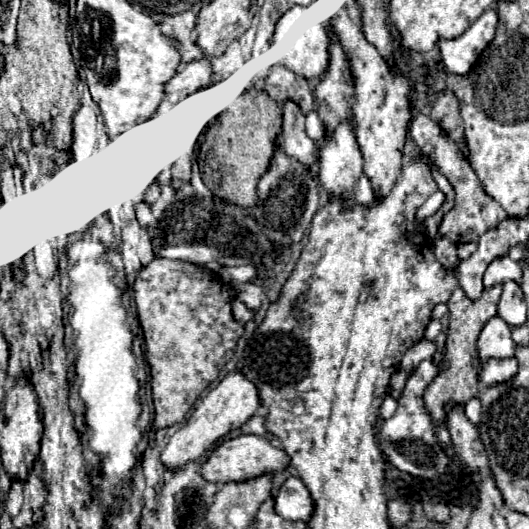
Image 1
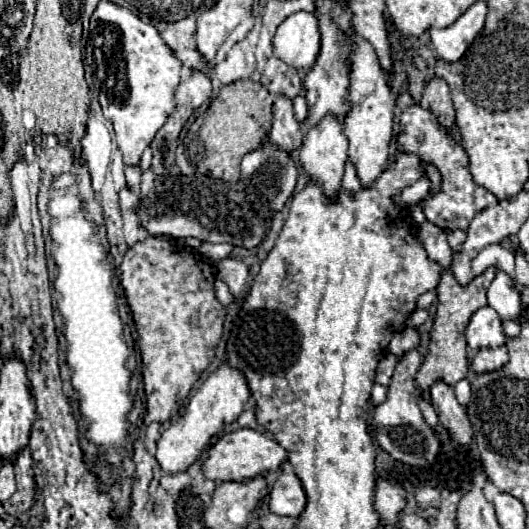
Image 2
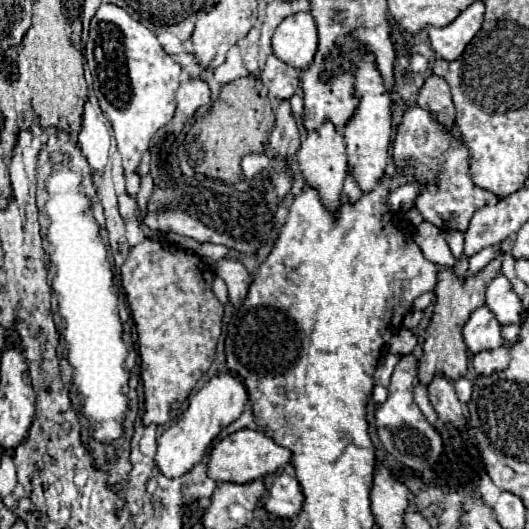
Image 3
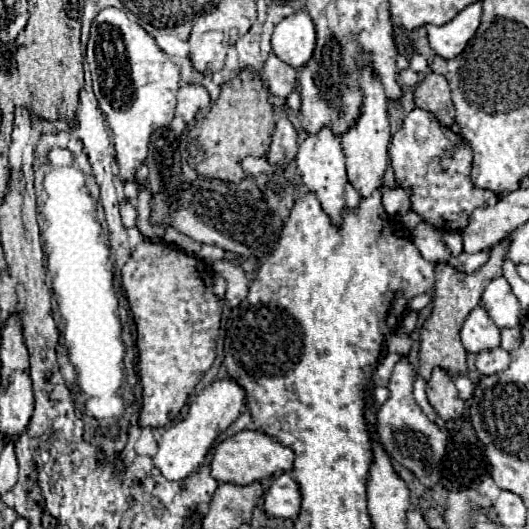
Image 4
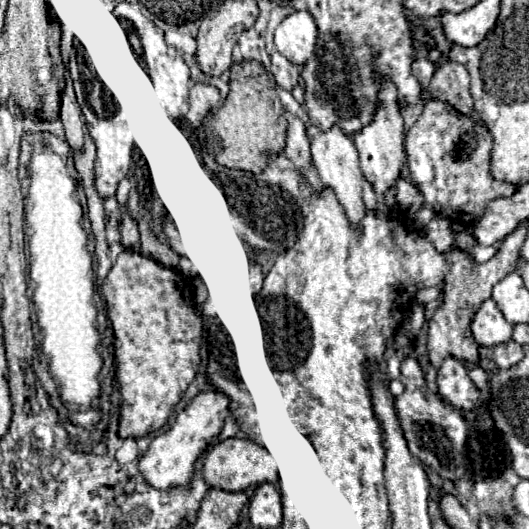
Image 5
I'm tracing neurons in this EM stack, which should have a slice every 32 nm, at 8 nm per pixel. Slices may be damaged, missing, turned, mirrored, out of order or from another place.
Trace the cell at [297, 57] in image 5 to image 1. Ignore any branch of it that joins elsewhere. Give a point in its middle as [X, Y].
[304, 48]

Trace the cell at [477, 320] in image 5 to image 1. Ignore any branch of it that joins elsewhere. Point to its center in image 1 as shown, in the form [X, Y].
[494, 341]

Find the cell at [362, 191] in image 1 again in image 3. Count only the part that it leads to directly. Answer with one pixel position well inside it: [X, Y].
[352, 192]

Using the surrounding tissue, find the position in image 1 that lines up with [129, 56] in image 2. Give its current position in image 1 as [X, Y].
[121, 45]

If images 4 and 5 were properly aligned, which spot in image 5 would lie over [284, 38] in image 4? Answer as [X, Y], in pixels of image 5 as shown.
[287, 36]

